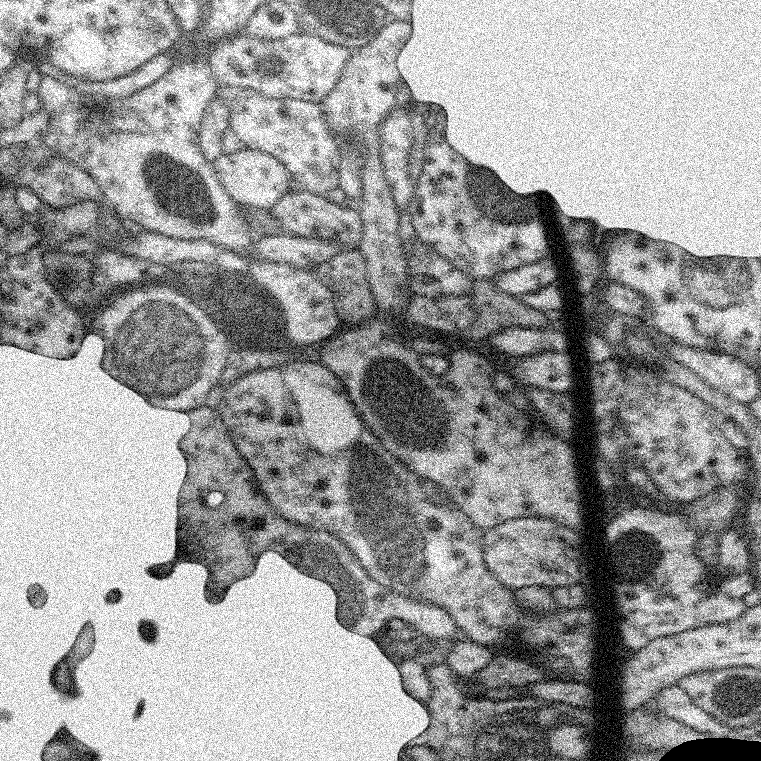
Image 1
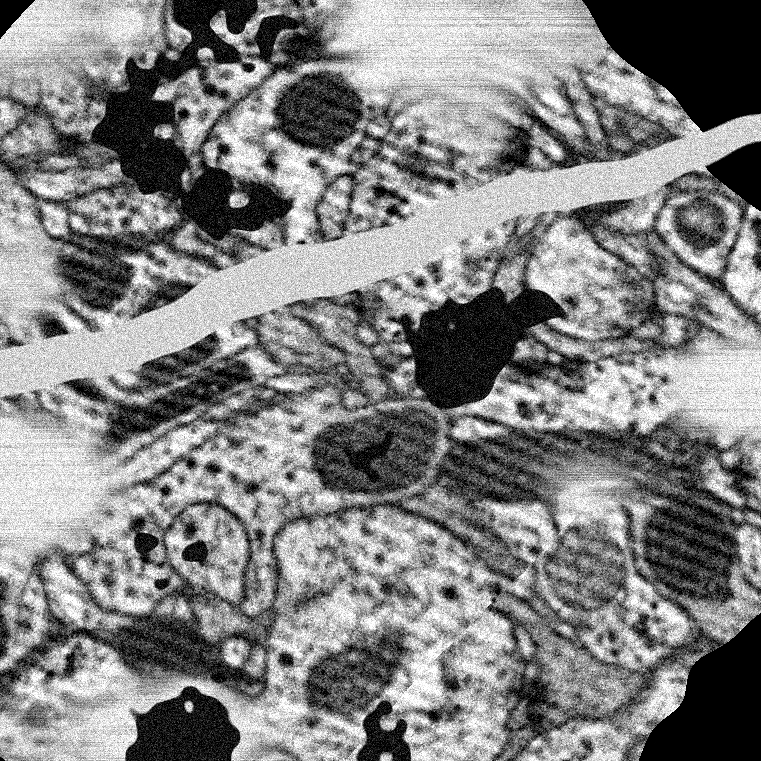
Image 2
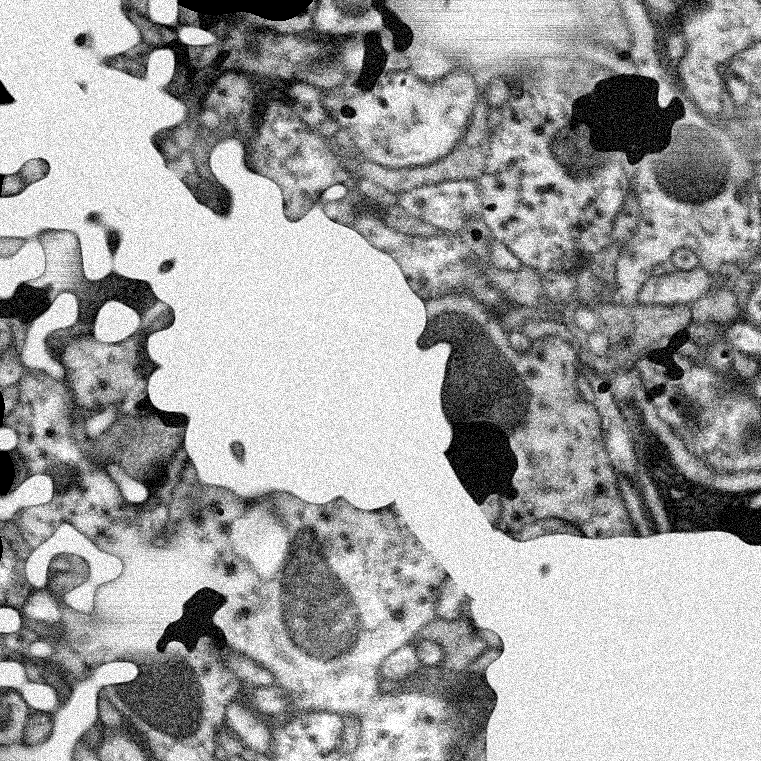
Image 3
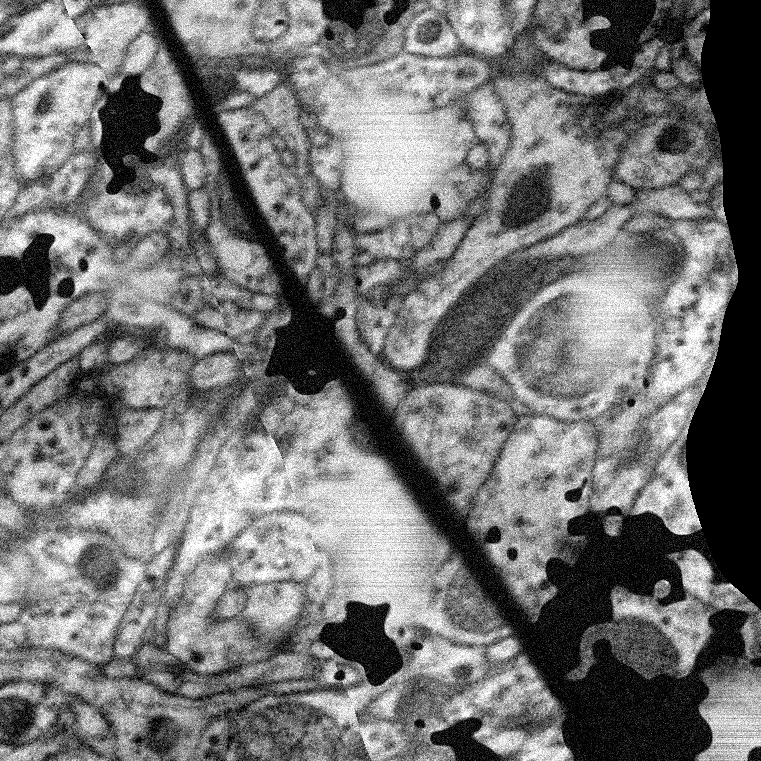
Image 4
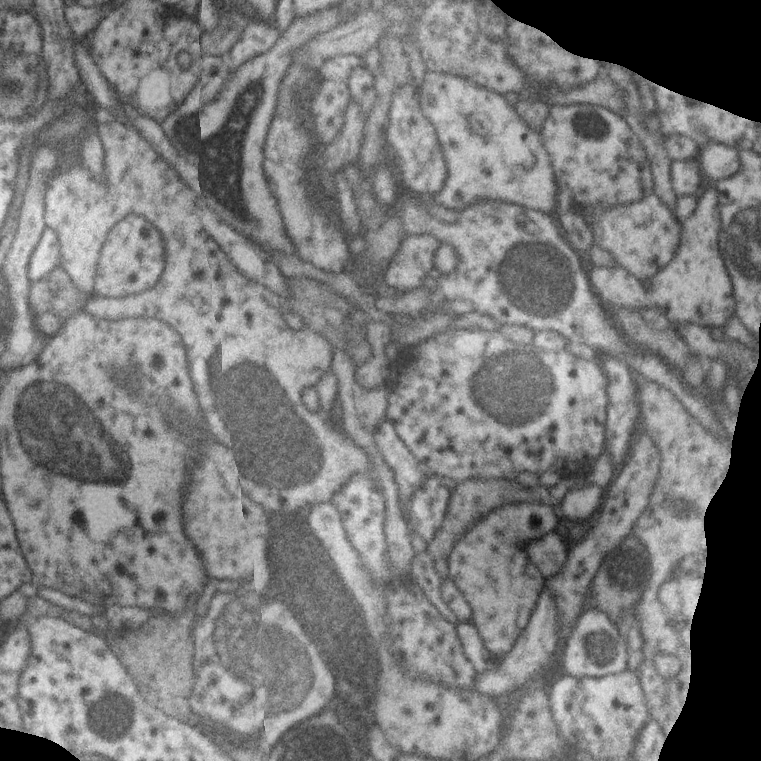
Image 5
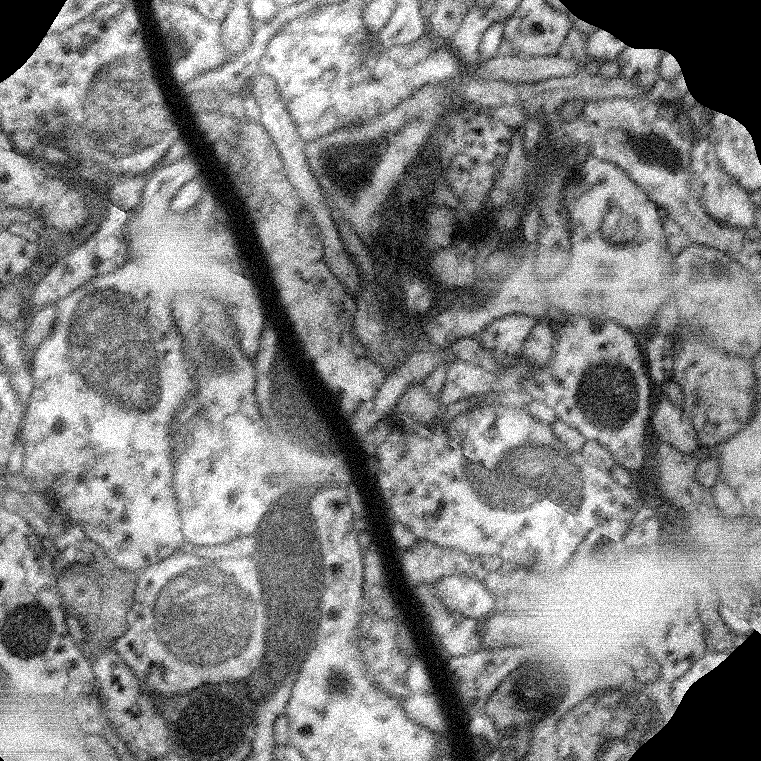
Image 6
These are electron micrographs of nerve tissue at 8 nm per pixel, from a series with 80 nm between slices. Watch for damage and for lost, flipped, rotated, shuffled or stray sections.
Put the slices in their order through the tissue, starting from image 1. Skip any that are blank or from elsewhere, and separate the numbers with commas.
1, 4, 6, 5, 3, 2

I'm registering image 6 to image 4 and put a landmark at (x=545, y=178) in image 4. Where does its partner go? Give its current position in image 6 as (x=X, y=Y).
(x=345, y=713)

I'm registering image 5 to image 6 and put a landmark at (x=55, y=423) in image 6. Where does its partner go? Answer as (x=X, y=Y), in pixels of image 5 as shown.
(x=47, y=519)

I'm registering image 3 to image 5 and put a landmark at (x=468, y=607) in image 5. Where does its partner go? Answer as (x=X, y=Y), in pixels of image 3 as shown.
(x=351, y=135)

